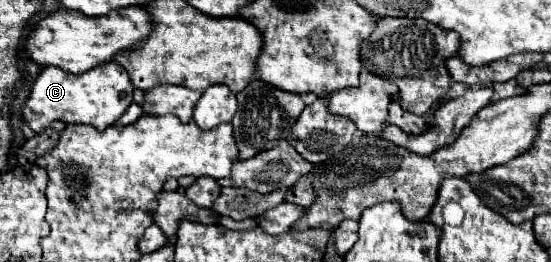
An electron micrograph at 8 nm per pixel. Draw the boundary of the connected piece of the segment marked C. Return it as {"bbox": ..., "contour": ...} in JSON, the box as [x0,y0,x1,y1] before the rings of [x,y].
{"bbox":[23,60,133,134],"contour":[[[115,60],[105,62],[105,66],[97,66],[85,74],[69,74],[59,66],[43,68],[39,78],[31,88],[31,96],[23,106],[23,116],[27,124],[37,132],[43,134],[55,120],[83,122],[103,130],[109,124],[115,124],[117,118],[127,110],[133,102],[133,82],[125,68],[121,68]]]}

